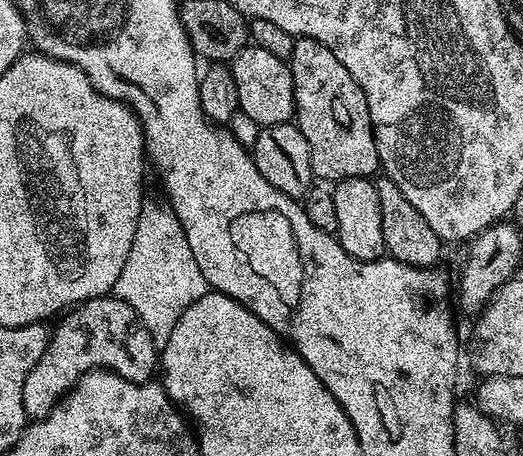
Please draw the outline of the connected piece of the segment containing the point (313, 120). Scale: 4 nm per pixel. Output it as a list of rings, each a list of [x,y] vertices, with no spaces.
[[[296,38],[294,52],[286,61],[294,80],[294,125],[302,132],[302,136],[306,136],[313,179],[324,184],[335,184],[347,178],[372,178],[381,169],[380,157],[372,131],[370,108],[354,76],[346,72],[342,60],[338,60],[338,56],[334,56],[334,52],[326,48],[326,44],[318,44],[318,40],[313,38]]]

